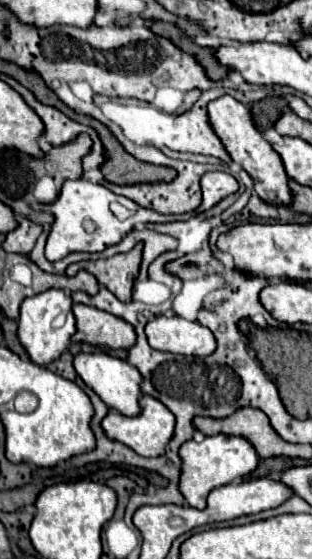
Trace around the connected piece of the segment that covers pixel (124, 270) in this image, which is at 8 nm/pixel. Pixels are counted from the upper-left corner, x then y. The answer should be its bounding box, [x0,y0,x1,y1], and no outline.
[65,244,143,302]

